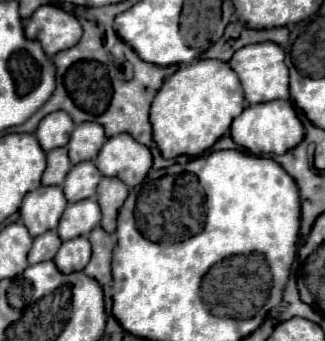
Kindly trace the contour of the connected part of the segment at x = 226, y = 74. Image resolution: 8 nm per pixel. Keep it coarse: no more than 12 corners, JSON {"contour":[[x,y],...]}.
{"contour":[[197,60],[157,92],[163,158],[199,156],[243,108],[231,66]]}

